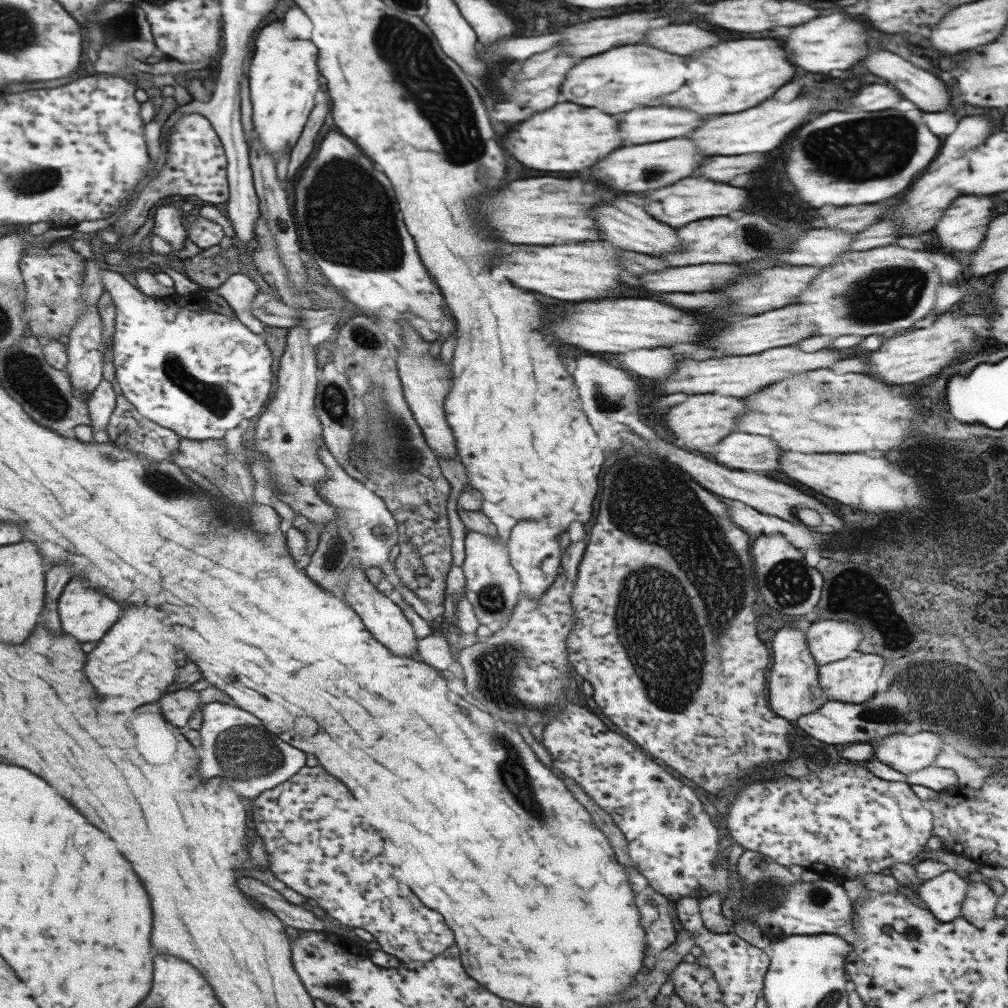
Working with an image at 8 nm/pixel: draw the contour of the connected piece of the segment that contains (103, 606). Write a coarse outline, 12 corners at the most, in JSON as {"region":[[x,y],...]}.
{"region":[[84,580],[66,588],[60,614],[82,642],[102,640],[122,604]]}

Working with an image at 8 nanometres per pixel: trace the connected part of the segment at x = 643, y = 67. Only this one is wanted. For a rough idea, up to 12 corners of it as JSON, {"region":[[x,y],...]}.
{"region":[[614,48],[578,62],[560,102],[606,114],[682,86],[680,56]]}

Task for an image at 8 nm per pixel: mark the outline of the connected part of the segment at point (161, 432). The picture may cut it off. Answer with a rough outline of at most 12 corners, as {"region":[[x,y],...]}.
{"region":[[118,400],[110,440],[152,461],[181,447],[175,430]]}

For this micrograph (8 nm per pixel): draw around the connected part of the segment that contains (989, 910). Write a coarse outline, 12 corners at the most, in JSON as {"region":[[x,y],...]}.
{"region":[[979,877],[969,880],[962,918],[982,929],[998,898]]}

